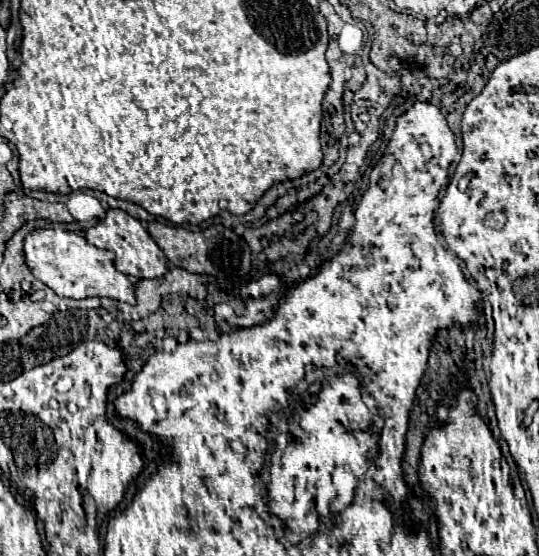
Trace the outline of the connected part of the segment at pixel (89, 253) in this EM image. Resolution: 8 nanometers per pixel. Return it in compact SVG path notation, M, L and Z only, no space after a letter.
M40 228L26 236L24 242L26 264L32 274L42 280L48 288L52 288L58 296L64 298L112 298L118 302L136 304L134 298L134 284L128 280L126 274L118 272L114 266L114 254L108 250L100 250L84 236L76 232L68 232L62 228Z

